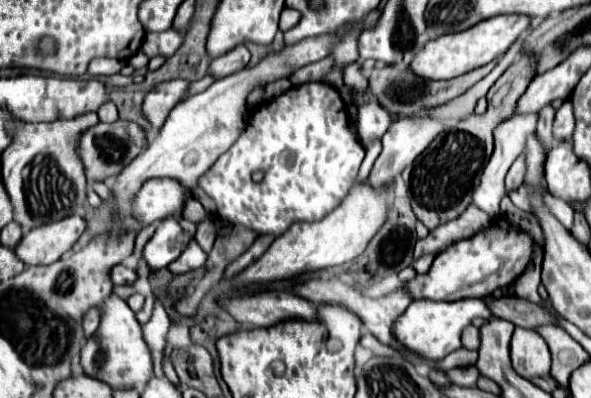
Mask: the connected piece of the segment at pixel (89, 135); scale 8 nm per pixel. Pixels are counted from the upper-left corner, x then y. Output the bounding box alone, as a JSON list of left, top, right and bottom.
[76,120,146,180]

